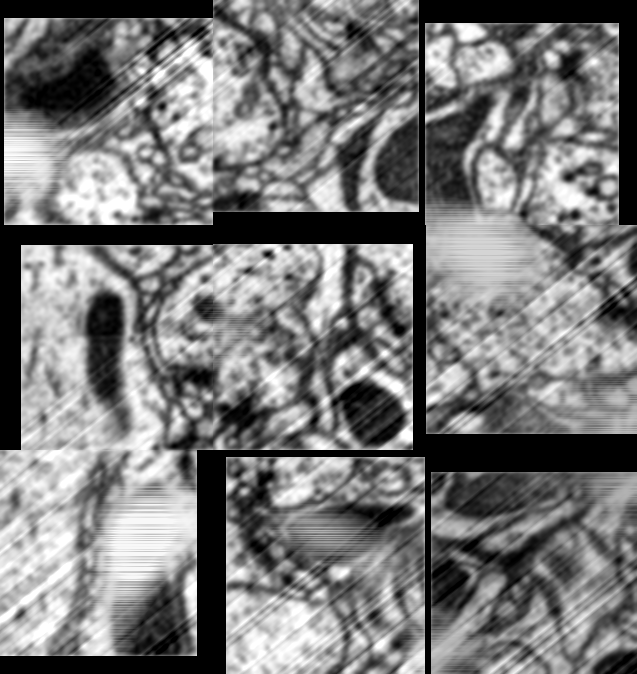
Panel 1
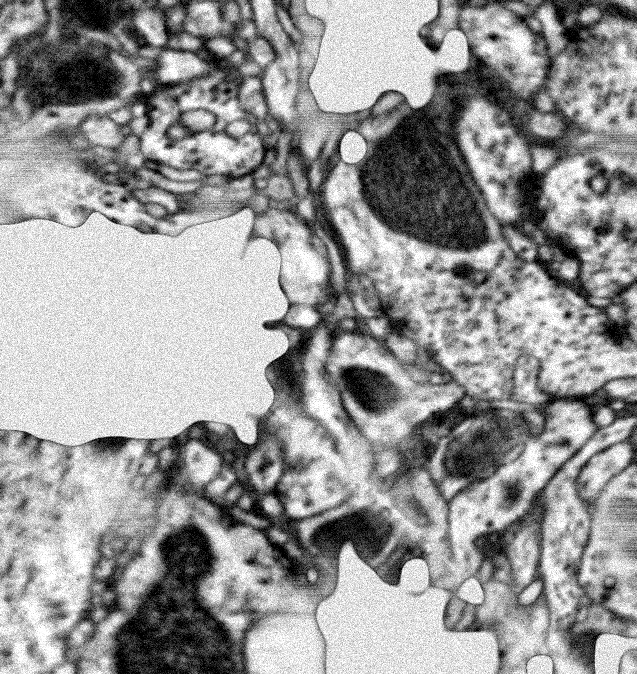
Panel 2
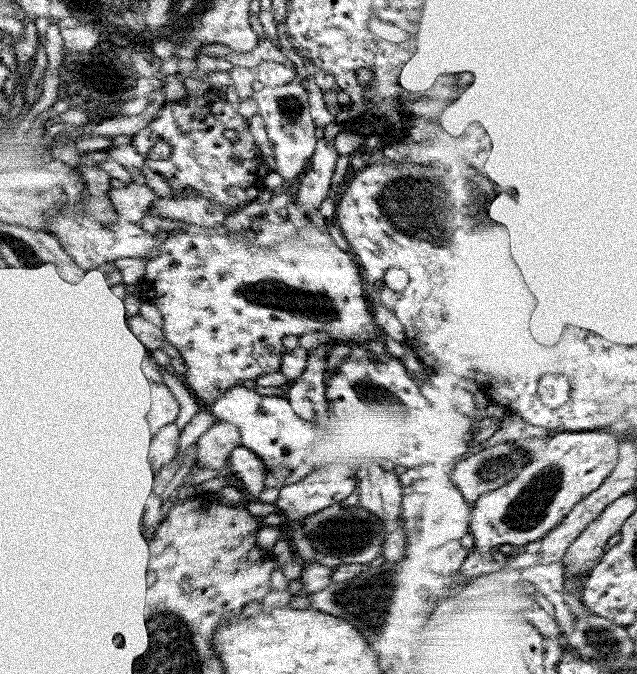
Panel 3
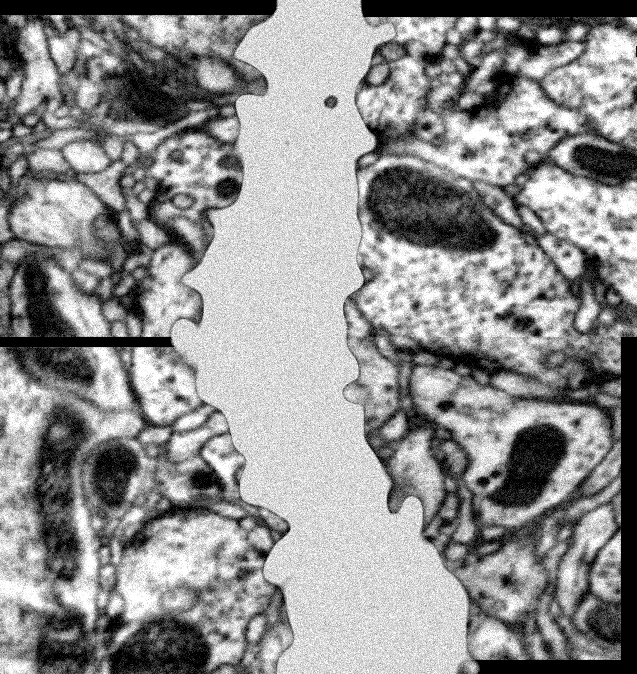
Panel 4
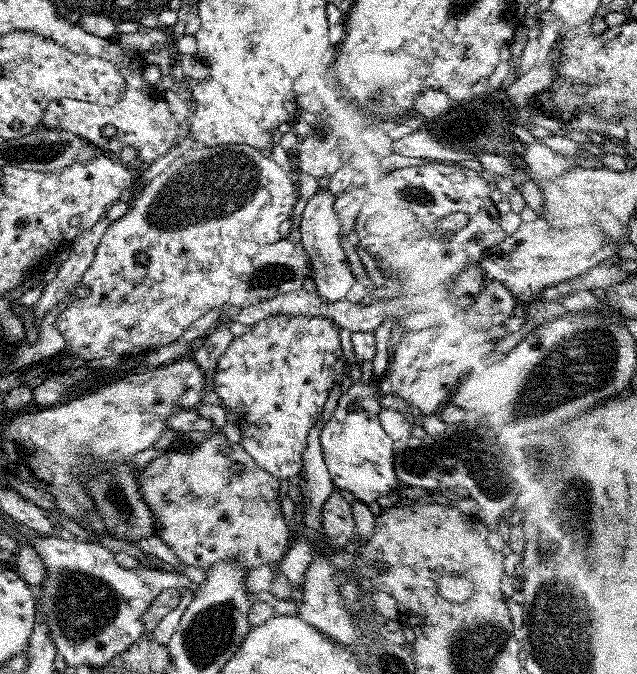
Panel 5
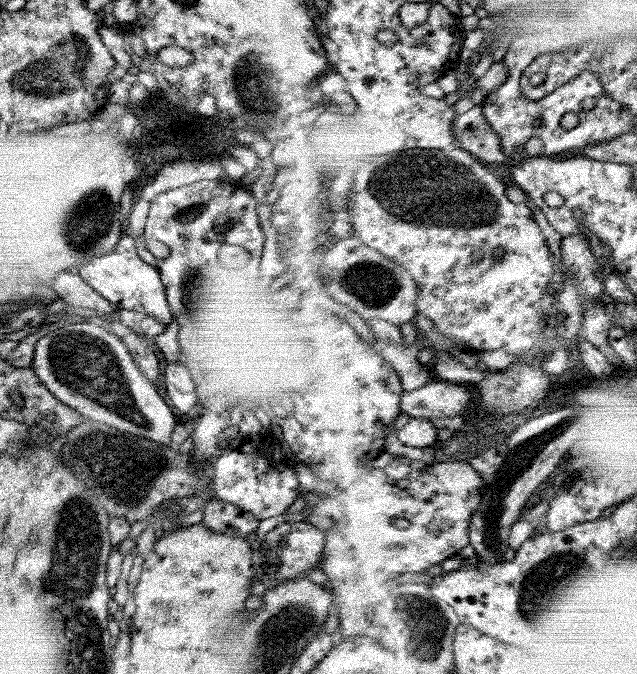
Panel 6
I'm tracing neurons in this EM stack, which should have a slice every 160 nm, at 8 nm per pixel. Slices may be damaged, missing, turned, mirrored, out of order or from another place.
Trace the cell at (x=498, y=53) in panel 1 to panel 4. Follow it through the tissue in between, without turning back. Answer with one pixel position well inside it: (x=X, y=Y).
(x=488, y=145)

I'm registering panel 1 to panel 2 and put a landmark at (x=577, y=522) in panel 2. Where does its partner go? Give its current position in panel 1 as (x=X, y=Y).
(x=615, y=563)

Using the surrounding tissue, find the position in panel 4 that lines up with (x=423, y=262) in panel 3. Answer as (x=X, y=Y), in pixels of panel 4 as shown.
(x=404, y=255)

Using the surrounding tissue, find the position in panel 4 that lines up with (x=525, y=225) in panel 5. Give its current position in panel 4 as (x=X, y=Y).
(x=120, y=213)

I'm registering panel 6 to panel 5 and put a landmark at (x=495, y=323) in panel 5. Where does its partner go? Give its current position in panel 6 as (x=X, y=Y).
(x=148, y=328)

